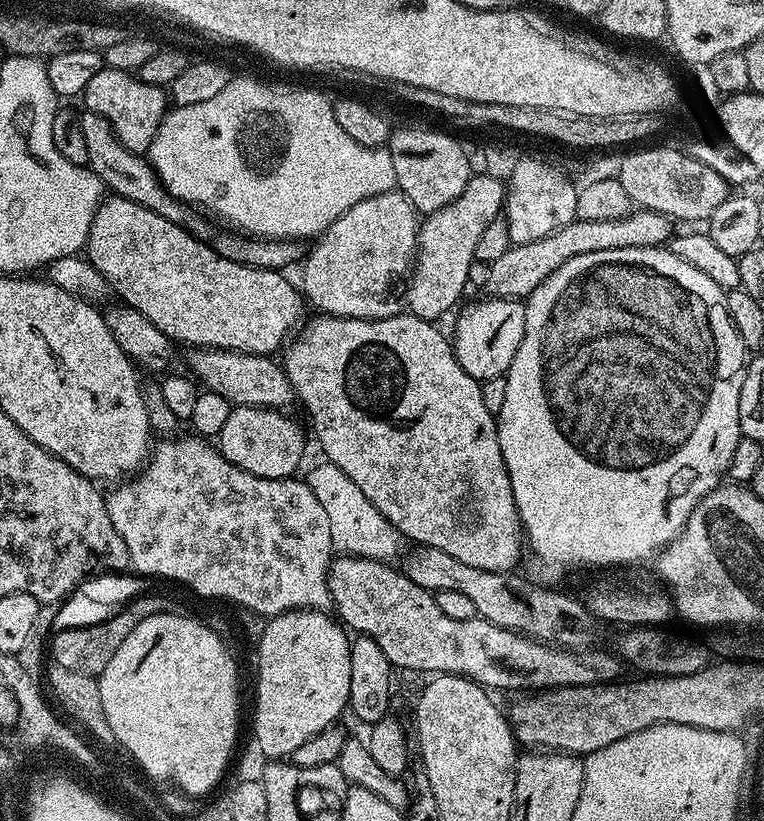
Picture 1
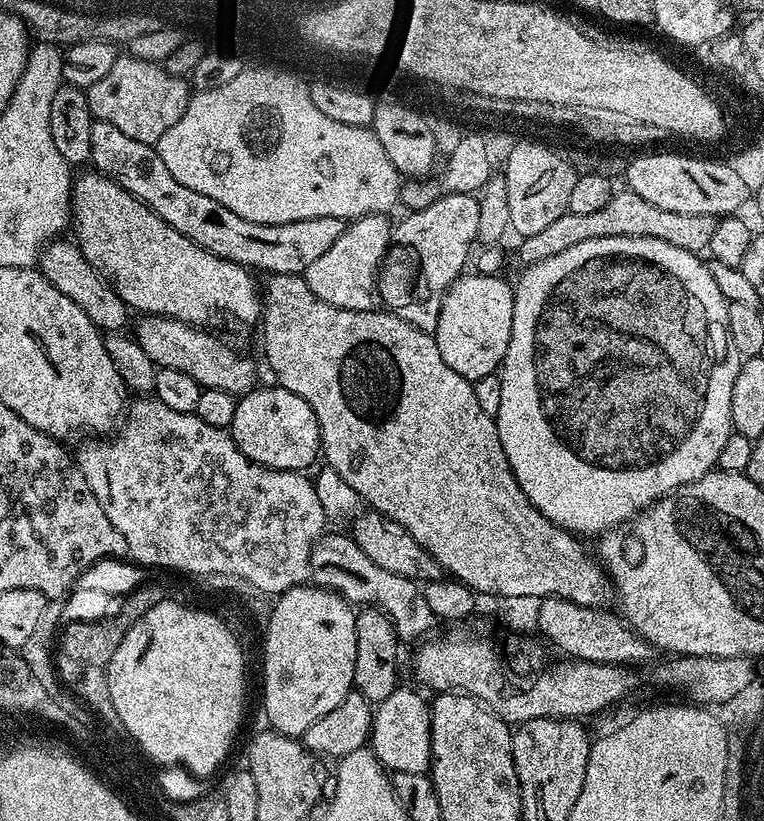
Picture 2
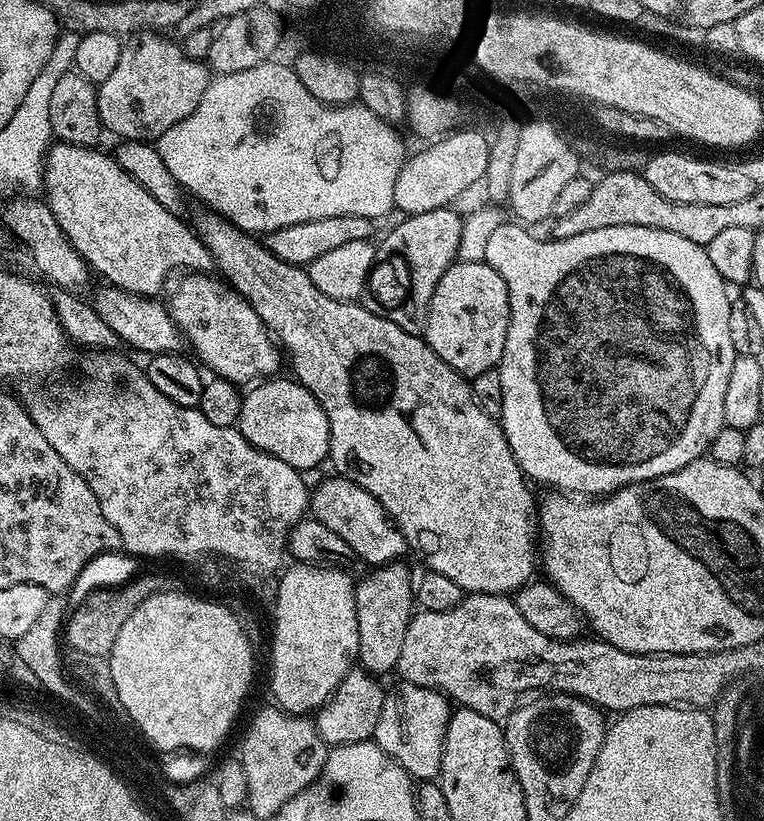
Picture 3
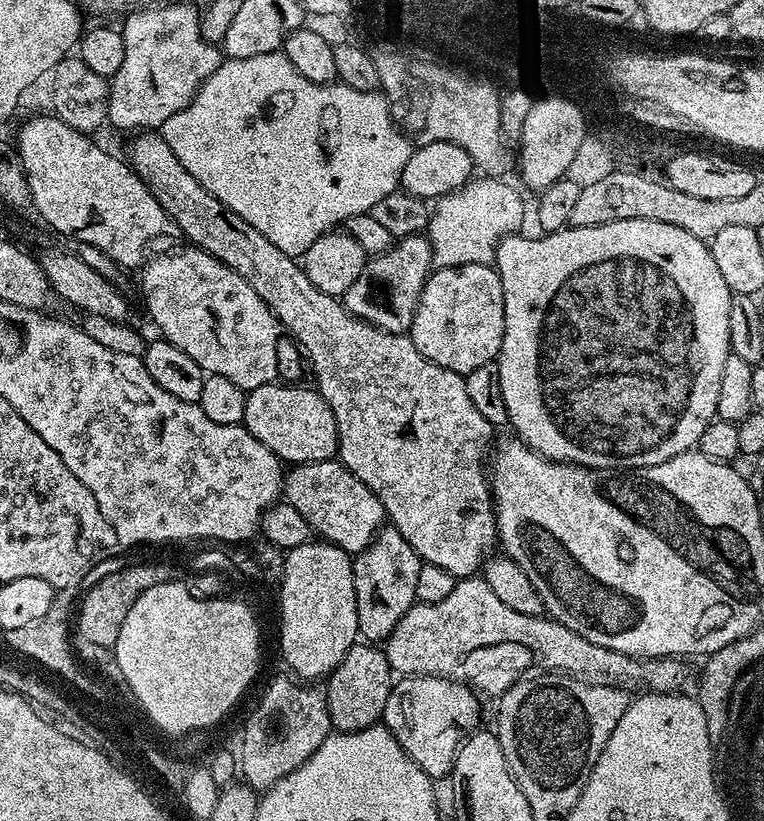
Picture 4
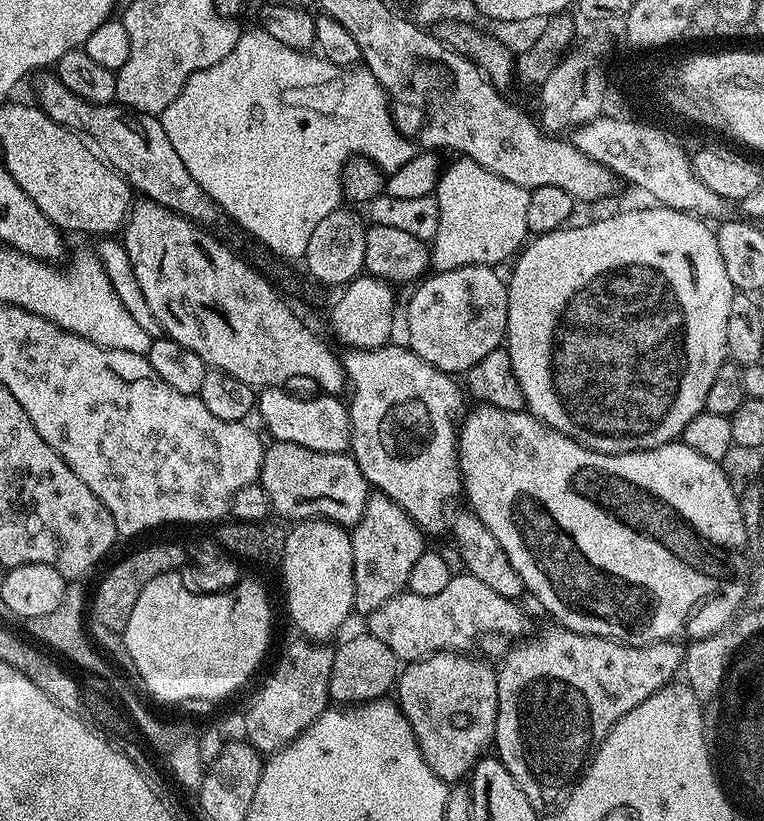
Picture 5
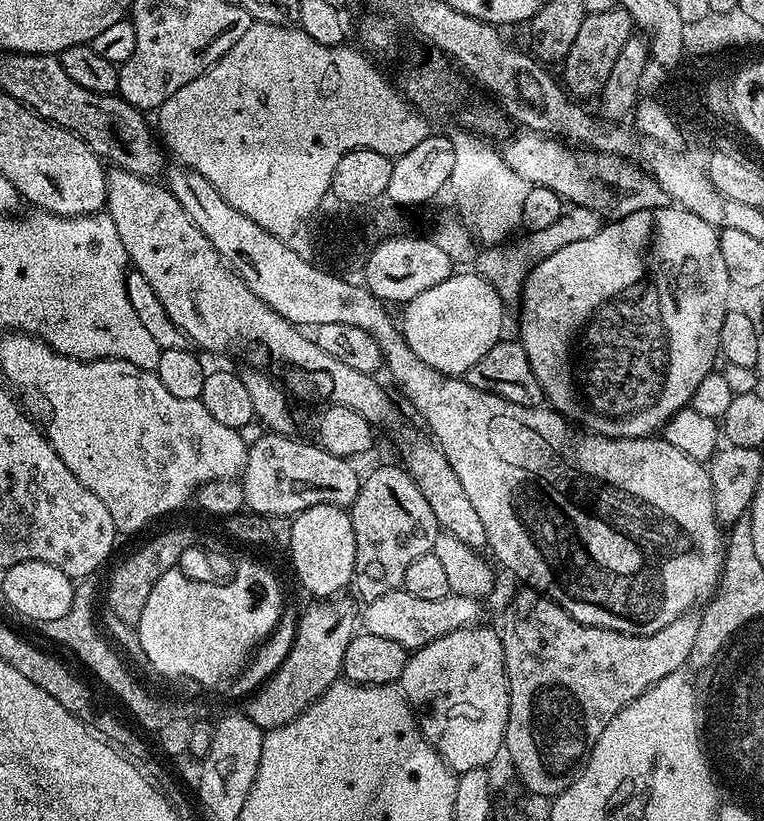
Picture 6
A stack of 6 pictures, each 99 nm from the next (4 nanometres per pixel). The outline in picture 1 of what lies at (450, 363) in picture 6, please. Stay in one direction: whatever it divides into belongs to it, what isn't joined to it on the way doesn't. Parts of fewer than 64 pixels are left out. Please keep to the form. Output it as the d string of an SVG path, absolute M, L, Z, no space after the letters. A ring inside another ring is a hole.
M483 299L469 308L459 309L461 312L456 320L456 336L452 340L452 350L462 370L481 382L507 373L526 330L526 310L521 301Z

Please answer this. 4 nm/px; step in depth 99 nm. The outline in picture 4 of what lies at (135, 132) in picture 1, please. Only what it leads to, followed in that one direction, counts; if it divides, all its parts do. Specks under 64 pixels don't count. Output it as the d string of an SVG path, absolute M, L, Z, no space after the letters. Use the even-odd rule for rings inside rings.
M165 4L157 7L140 8L123 17L122 33L125 54L122 66L110 77L108 85L107 123L116 128L135 130L163 129L166 118L174 118L178 110L186 110L206 78L218 70L222 63L222 52L217 45L208 41L200 29L200 12L192 4Z

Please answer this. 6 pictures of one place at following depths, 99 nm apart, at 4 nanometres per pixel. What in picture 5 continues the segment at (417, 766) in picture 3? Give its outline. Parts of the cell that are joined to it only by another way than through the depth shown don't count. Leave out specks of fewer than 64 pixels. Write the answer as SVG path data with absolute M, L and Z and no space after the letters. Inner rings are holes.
M438 652L409 663L399 673L394 696L400 711L414 730L422 758L446 782L463 781L496 739L498 672L488 664L468 654Z

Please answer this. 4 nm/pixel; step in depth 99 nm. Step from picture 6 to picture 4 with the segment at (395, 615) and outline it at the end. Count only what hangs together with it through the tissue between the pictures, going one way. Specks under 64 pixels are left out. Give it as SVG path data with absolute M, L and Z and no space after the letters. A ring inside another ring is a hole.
M482 578L457 579L454 590L450 590L450 598L442 598L442 602L413 604L410 610L406 610L402 622L398 622L387 640L383 641L382 647L393 673L401 677L449 676L460 684L467 684L477 693L492 698L499 698L517 680L533 670L543 670L545 673L558 671L589 682L615 684L617 688L625 690L643 689L646 686L649 692L679 693L684 684L684 668L679 659L627 656L606 646L598 646L582 638L582 634L574 634L574 630L547 615L518 614L518 610L510 610L510 606L505 606Z

